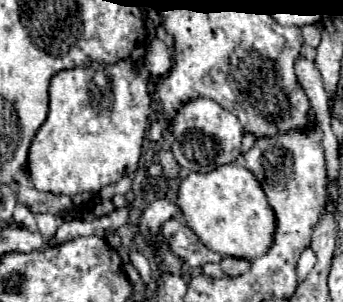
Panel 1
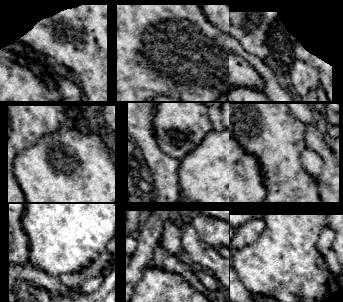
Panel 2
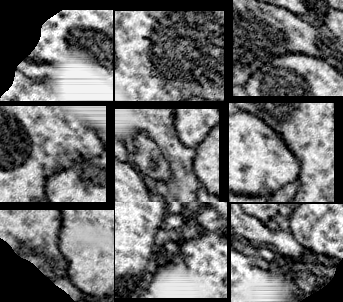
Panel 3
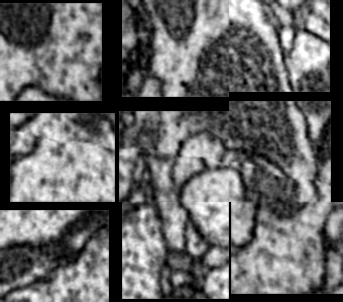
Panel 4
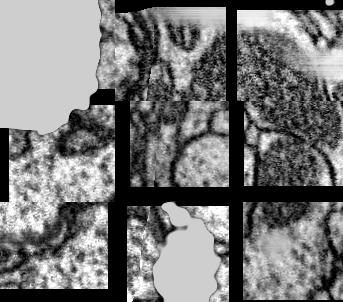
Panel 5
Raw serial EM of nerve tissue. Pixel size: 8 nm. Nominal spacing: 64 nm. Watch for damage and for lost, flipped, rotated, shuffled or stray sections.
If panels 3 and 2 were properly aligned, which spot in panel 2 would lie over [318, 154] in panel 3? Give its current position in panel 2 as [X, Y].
[280, 191]

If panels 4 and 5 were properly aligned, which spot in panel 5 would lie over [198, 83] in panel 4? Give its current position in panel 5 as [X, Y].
[202, 85]

